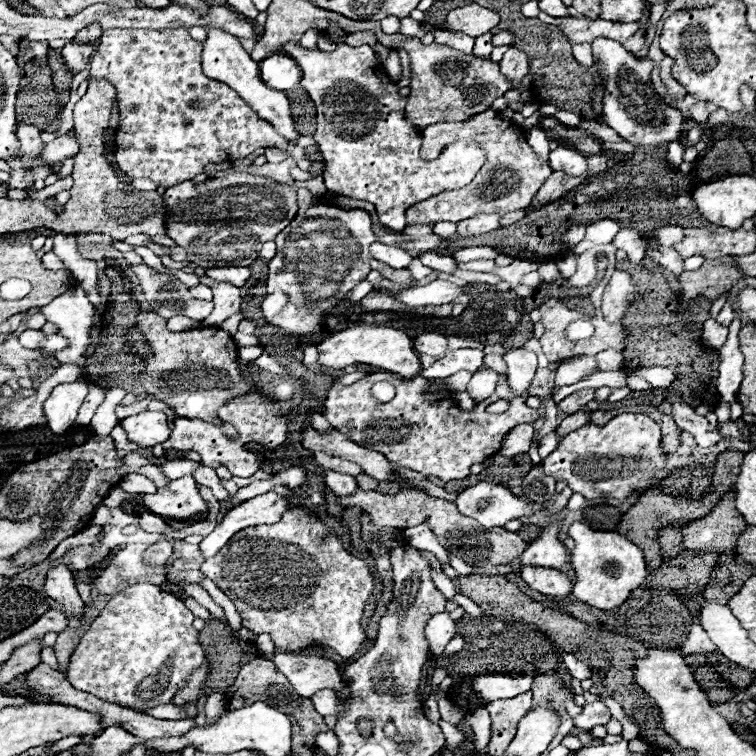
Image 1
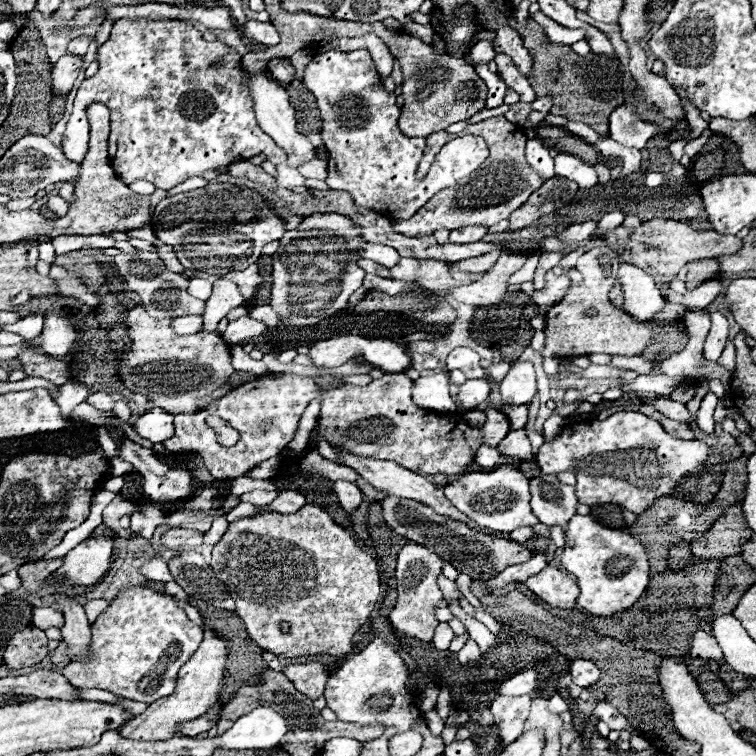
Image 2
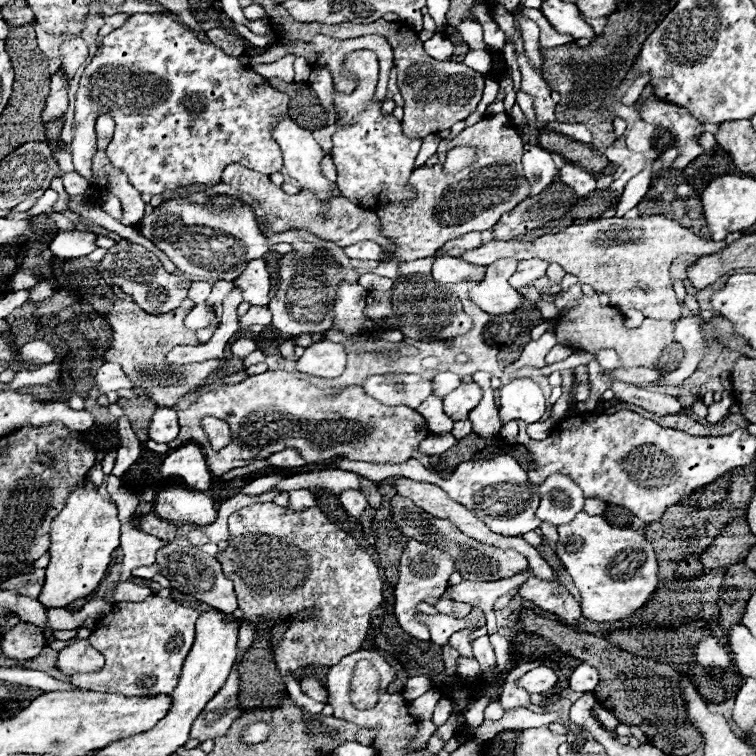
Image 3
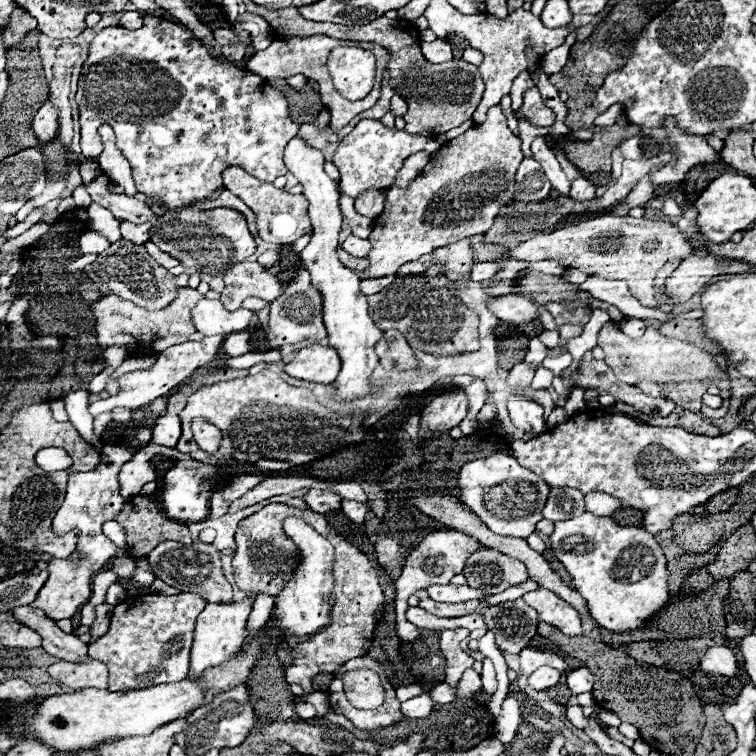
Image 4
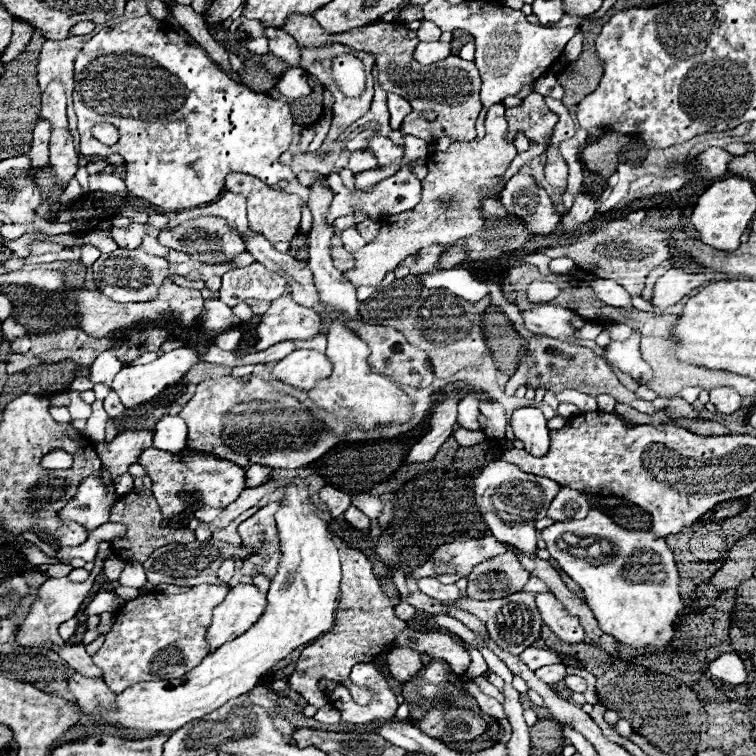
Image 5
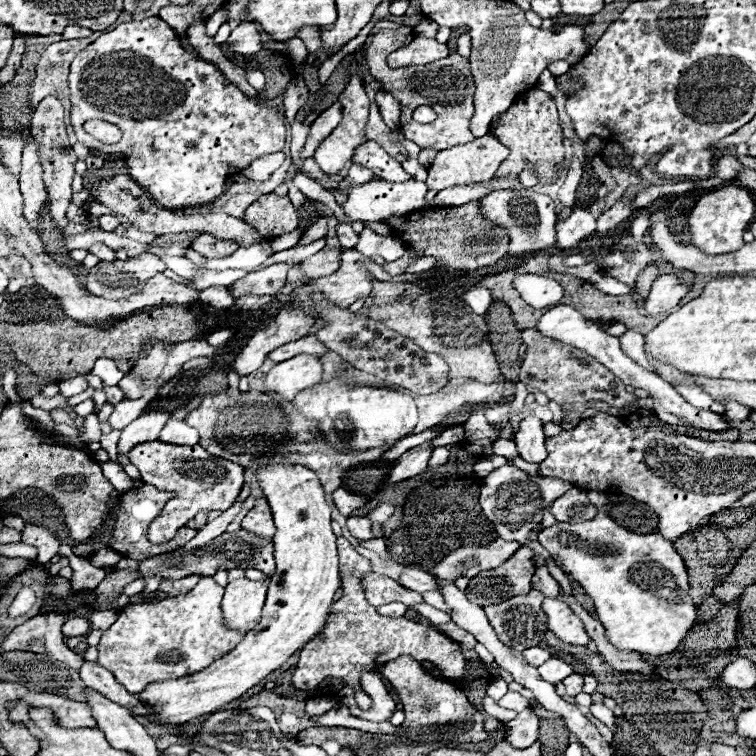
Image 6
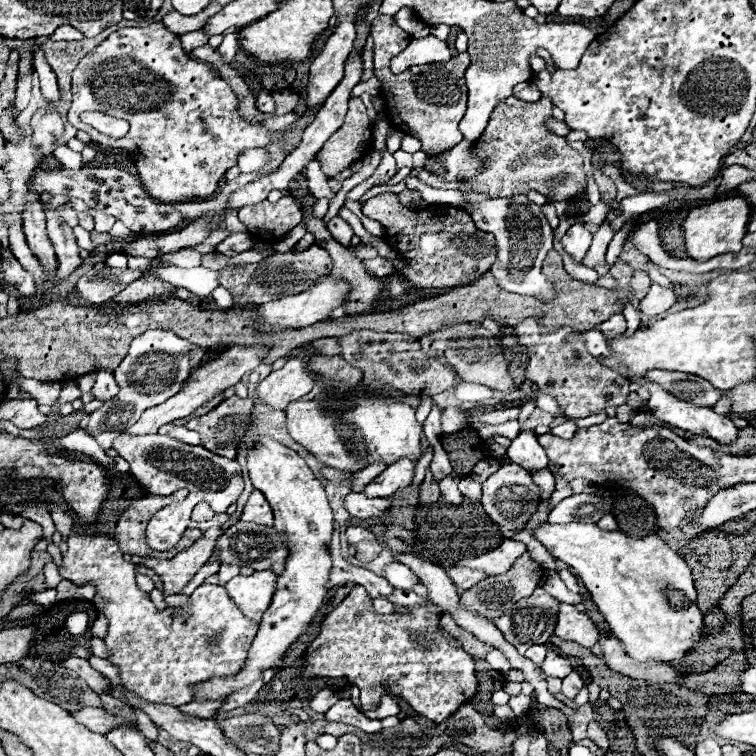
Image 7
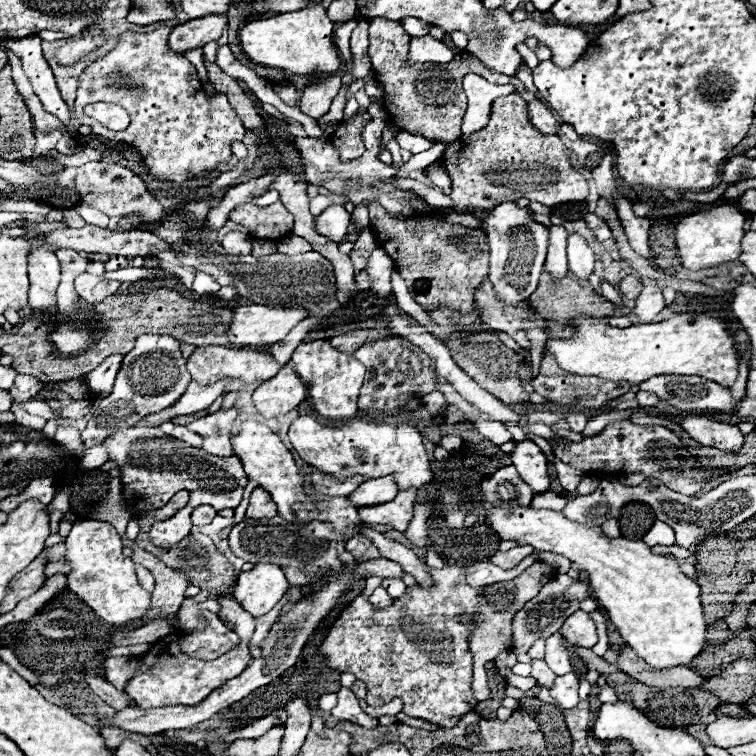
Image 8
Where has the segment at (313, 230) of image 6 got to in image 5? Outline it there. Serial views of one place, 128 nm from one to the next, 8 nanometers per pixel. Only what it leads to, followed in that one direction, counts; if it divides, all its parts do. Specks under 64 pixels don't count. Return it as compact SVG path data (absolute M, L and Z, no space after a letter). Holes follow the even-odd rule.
M404 164L394 176L390 176L386 180L380 180L368 192L362 192L362 190L350 192L342 184L338 174L330 174L328 176L328 184L330 184L332 192L334 192L334 200L330 204L330 210L328 210L328 216L326 216L326 224L330 224L334 218L356 214L356 212L364 212L370 220L384 220L384 216L394 216L396 212L406 212L408 208L414 208L420 202L420 180L410 172L408 164Z

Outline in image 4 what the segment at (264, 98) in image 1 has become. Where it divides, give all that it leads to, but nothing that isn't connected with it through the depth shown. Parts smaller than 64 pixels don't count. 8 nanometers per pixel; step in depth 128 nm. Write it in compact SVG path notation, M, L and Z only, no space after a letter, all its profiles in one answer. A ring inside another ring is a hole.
M300 136L288 142L284 150L284 164L288 166L290 174L296 176L296 180L304 186L304 196L310 202L308 212L310 212L314 234L312 234L310 244L300 252L300 258L306 270L310 272L312 284L322 296L322 316L324 316L324 326L328 330L328 340L330 340L328 346L336 348L340 362L342 362L338 380L332 384L336 388L334 398L336 400L356 400L356 398L364 398L370 394L378 394L380 390L370 384L370 376L378 364L374 344L382 338L382 330L378 330L368 316L366 296L358 288L360 278L356 276L354 270L344 268L340 260L336 258L338 234L342 230L338 184L324 172L322 152L308 148Z

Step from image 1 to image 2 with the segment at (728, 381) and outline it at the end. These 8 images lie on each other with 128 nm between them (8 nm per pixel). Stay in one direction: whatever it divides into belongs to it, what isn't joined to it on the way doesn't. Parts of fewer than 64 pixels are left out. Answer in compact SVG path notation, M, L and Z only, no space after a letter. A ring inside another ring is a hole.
M726 342L726 348L718 360L718 364L722 364L728 372L734 372L734 360L736 360L736 352L734 352L734 344Z

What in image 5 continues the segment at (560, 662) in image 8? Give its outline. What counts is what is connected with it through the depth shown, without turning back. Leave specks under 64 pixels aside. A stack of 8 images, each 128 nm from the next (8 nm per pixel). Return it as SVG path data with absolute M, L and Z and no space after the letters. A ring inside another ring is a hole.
M552 664L552 666L542 666L536 670L536 676L542 678L546 684L556 684L564 680L566 676L566 666L564 664Z

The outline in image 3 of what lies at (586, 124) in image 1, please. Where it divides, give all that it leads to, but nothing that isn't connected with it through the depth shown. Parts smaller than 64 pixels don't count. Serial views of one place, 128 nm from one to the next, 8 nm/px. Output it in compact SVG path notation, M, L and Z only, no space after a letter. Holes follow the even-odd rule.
M554 121L548 123L544 130L570 136L570 138L582 142L582 144L590 144L590 140L592 140L592 134L588 132L588 128L586 128L586 126L580 126L580 124L560 124L560 122Z

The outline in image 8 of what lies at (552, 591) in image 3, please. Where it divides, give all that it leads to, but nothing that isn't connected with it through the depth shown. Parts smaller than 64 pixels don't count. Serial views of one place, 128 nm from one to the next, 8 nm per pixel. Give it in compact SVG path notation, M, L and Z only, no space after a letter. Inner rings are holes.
M578 610L574 612L560 628L560 632L566 636L566 640L572 646L582 646L582 648L592 648L598 642L596 634L596 624L590 618L590 614Z

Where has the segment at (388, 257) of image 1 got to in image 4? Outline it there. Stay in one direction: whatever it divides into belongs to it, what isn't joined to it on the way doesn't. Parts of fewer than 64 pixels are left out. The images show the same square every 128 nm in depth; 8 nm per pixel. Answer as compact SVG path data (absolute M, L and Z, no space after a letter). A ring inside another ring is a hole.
M350 234L350 236L342 242L342 248L344 248L348 254L356 256L356 258L366 258L368 252L370 252L370 242L368 242L366 238L358 238L358 236Z

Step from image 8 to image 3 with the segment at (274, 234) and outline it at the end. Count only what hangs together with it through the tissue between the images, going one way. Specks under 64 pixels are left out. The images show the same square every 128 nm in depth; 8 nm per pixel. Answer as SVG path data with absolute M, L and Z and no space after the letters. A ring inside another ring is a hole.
M228 164L222 172L222 182L230 184L232 188L236 188L242 194L248 194L250 198L254 198L260 208L266 214L266 226L270 228L270 232L286 232L286 230L306 230L312 236L318 236L322 240L330 240L330 242L344 242L344 246L362 242L362 240L374 240L380 246L392 248L392 244L388 242L388 238L384 238L380 234L380 220L376 218L374 212L362 210L360 206L352 204L348 198L344 196L336 196L330 200L330 212L326 216L320 216L320 208L322 204L316 202L316 196L308 190L298 192L296 196L288 196L282 192L280 186L274 186L270 182L268 176L262 176L260 172L248 170L242 164Z

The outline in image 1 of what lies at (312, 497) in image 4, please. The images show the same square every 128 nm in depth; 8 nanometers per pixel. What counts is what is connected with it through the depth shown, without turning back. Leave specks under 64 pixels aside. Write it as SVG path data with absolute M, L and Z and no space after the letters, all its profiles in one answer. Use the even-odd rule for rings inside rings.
M273 491L260 494L252 500L240 502L230 508L224 516L224 522L200 542L200 550L206 558L216 556L216 552L242 528L256 524L274 524L280 520L282 512L288 510L288 500Z

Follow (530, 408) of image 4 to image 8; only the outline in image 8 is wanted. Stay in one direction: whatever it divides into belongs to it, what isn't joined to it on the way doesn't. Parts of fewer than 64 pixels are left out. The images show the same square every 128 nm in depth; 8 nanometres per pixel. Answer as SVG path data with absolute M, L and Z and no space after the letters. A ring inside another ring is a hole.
M530 440L518 442L512 452L512 464L518 468L520 478L532 488L532 494L550 490L550 472L544 452Z

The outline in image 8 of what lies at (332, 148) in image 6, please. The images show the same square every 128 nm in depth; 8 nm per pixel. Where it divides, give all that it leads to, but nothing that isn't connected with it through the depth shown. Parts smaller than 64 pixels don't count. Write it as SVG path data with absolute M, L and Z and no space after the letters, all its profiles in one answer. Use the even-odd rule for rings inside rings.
M360 108L360 112L346 122L340 122L334 134L330 134L332 146L340 152L342 160L354 160L360 158L364 152L364 142L362 142L362 128L366 126L370 116L360 116L364 114L366 108ZM364 118L364 120L362 120Z

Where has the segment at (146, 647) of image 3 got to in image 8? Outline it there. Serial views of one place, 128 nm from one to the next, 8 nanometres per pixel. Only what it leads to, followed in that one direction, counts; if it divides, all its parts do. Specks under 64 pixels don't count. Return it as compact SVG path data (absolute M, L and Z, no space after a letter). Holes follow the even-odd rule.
M78 520L66 538L66 562L72 566L68 588L76 592L104 622L124 626L146 614L150 594L138 584L134 562L122 556L122 540L108 522ZM216 598L218 604L222 606L220 610L220 620L230 620L234 622L234 630L236 634L240 634L242 642L238 648L222 654L216 660L194 660L188 658L186 654L180 652L180 632L168 634L164 638L160 638L158 642L154 642L154 646L140 656L138 660L138 670L136 676L128 682L126 692L130 694L130 698L136 702L136 706L140 708L162 708L162 706L196 706L200 704L204 698L208 698L208 694L214 688L220 688L220 684L236 678L250 662L250 652L248 652L248 640L254 632L254 618L234 600L234 598Z

